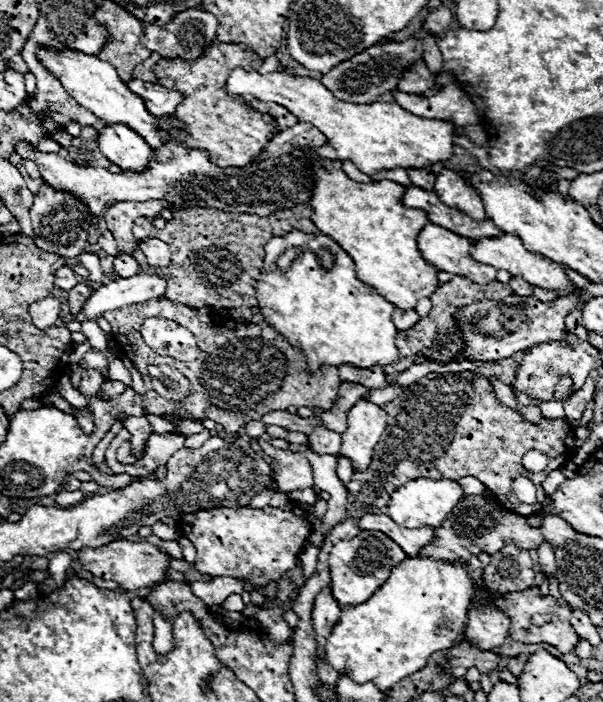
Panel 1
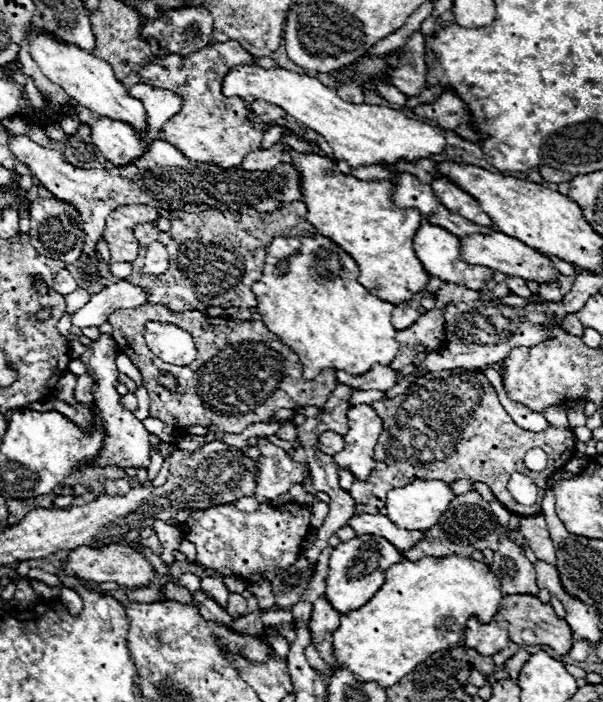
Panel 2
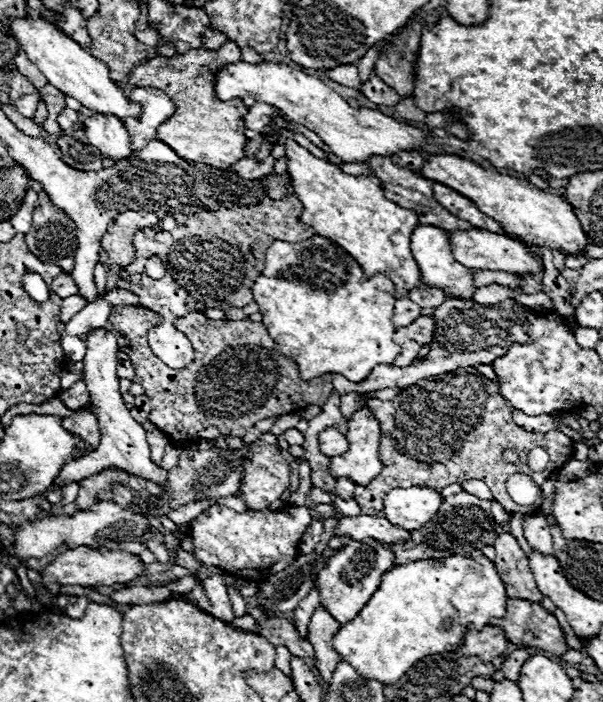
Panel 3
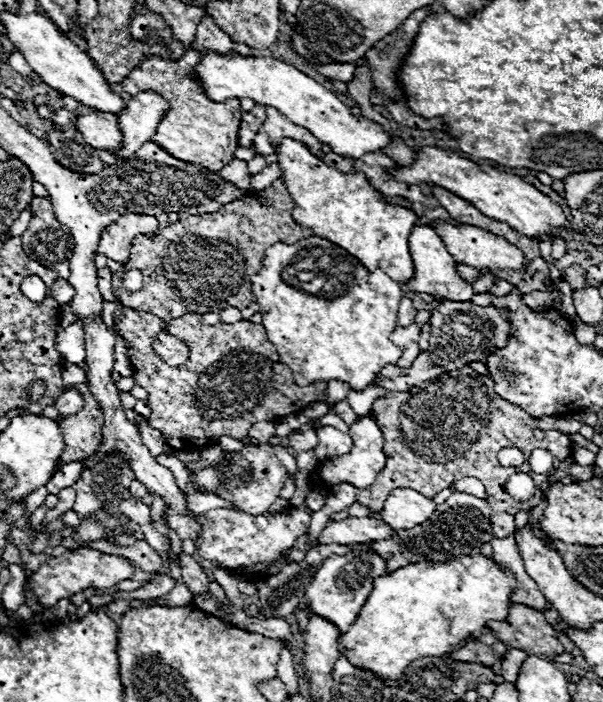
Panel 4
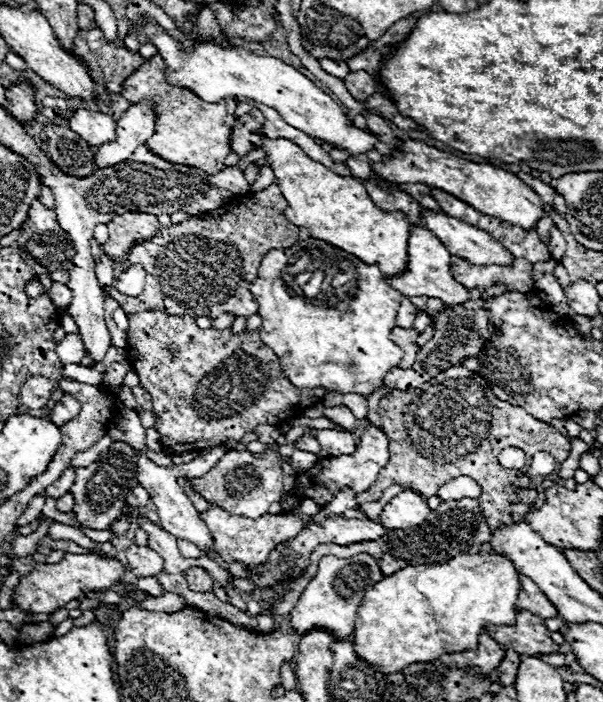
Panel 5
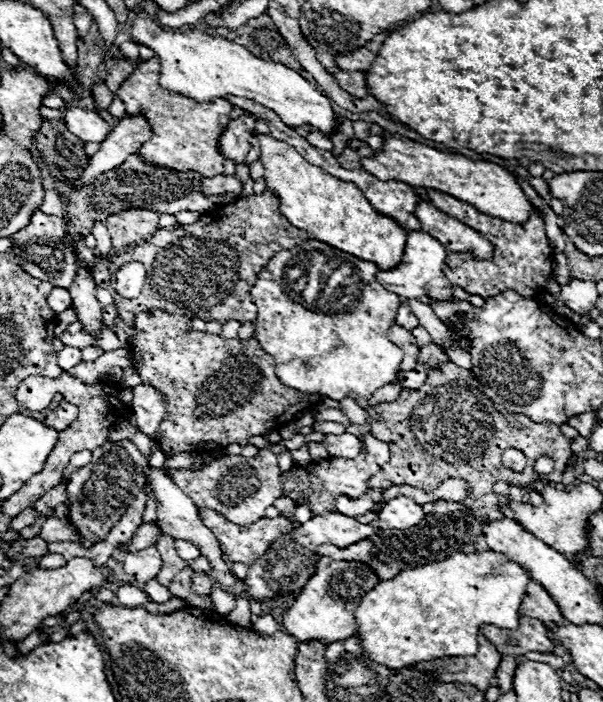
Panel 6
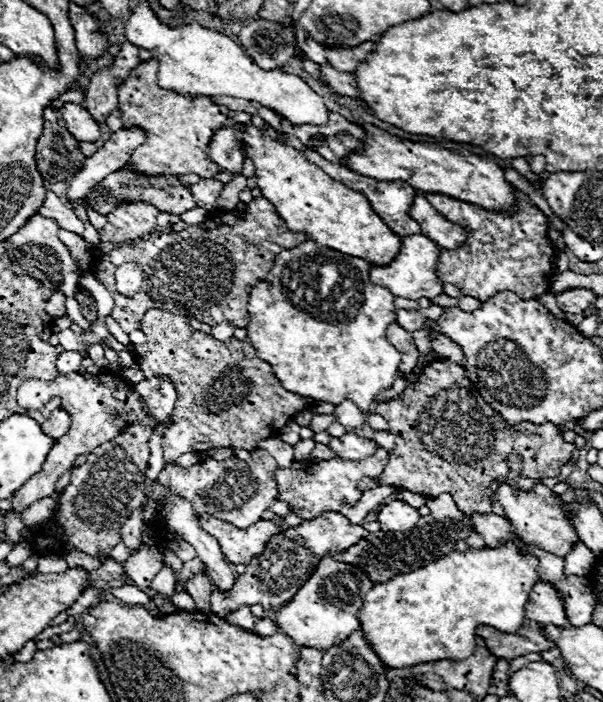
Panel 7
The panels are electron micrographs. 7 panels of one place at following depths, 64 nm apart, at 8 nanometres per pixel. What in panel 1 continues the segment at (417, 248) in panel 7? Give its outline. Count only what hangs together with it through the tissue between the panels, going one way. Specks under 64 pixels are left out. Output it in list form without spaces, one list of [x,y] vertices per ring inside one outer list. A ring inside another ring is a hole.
[[[432,222],[426,224],[422,228],[422,234],[418,234],[418,248],[422,250],[422,256],[438,270],[450,272],[454,276],[468,276],[478,284],[496,280],[498,270],[494,270],[494,266],[474,262],[474,258],[470,256],[472,240],[454,234],[444,226],[434,226]]]

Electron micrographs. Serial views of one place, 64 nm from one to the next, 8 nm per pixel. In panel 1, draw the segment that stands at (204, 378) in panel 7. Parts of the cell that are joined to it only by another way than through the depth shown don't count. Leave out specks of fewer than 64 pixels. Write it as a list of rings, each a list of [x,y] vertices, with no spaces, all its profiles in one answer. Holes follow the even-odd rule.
[[[170,300],[124,306],[122,310],[106,312],[104,318],[112,326],[112,336],[116,338],[122,356],[126,356],[144,378],[146,392],[142,396],[142,402],[148,414],[190,414],[196,420],[210,418],[222,424],[224,432],[238,432],[246,422],[260,420],[270,410],[286,410],[288,406],[312,406],[330,410],[342,384],[342,380],[338,378],[338,366],[320,366],[314,374],[308,374],[302,350],[290,346],[288,338],[282,338],[282,334],[278,334],[278,330],[274,330],[266,322],[248,324],[234,320],[214,320],[212,316],[196,314],[192,308]],[[152,316],[164,316],[188,328],[198,342],[200,356],[194,362],[178,362],[174,358],[162,358],[160,354],[154,354],[154,350],[146,346],[140,334],[142,322]],[[148,364],[172,364],[184,372],[192,386],[182,404],[168,402],[152,390],[146,370]],[[212,406],[226,412],[208,412]]]

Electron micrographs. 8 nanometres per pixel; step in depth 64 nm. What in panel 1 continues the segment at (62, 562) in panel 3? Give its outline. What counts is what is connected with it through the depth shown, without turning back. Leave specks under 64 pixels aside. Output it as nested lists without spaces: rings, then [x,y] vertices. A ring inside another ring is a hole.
[[[110,542],[98,550],[80,550],[78,568],[92,572],[104,580],[114,580],[124,590],[140,590],[166,580],[166,570],[170,568],[170,554],[152,546],[150,542]]]

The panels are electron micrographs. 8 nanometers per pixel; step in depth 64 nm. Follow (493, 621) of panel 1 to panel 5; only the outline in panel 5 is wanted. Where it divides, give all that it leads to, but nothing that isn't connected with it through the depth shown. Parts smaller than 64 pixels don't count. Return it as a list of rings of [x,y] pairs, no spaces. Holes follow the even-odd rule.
[[[486,632],[480,634],[480,644],[476,650],[466,650],[466,652],[456,652],[456,654],[446,654],[440,658],[440,662],[452,664],[452,666],[480,666],[484,674],[490,674],[504,658],[502,646],[494,642]]]

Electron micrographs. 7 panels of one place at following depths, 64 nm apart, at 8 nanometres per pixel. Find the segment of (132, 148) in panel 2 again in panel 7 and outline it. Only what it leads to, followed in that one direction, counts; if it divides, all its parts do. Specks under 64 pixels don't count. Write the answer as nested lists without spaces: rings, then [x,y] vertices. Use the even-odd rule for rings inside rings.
[[[66,102],[60,108],[62,120],[66,122],[66,128],[72,136],[76,136],[82,142],[98,142],[102,138],[102,126],[90,116],[90,112],[78,104]]]

